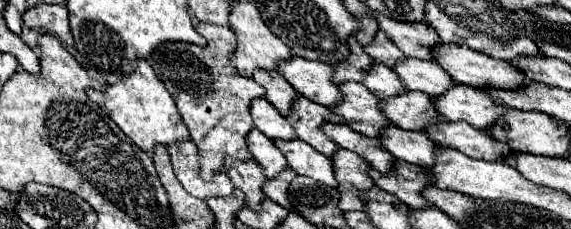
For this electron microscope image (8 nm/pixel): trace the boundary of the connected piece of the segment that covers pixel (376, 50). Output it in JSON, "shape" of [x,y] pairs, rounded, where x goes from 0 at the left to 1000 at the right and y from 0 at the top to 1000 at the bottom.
{"shape":[[[660,135],[660,162],[653,170],[650,197],[639,205],[639,223],[657,258],[657,275],[671,275],[685,301],[692,293],[692,275],[709,258],[706,223],[699,223],[699,205],[692,205],[692,188],[685,188],[685,170],[671,153],[671,135]]]}

